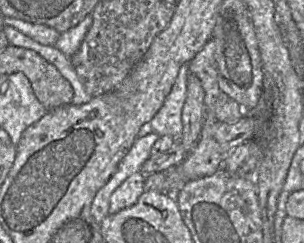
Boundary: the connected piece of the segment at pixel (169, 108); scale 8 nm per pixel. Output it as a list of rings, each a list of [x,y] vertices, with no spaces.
[[[189,63],[181,66],[175,83],[166,97],[162,107],[155,116],[143,124],[137,134],[142,138],[150,133],[158,136],[169,135],[178,140],[181,138],[182,110],[187,97],[187,78],[189,76]]]

